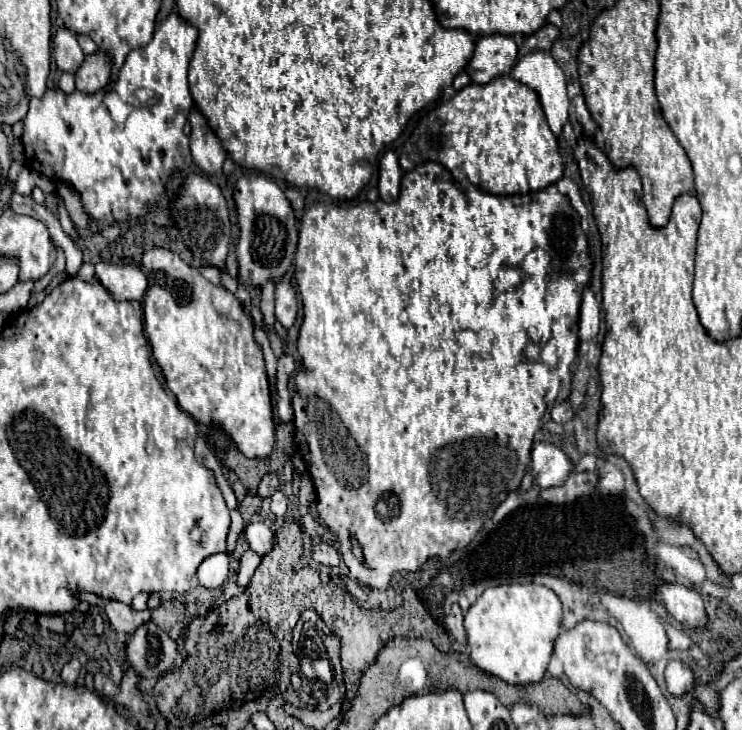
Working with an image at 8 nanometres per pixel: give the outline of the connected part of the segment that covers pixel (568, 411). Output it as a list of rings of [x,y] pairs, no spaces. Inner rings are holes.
[[[567,401],[555,404],[551,410],[551,418],[554,422],[562,423],[566,421],[566,418],[571,417],[574,417],[574,412]]]

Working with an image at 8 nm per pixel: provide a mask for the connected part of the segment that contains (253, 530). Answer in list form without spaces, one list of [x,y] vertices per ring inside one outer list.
[[[261,521],[249,524],[245,536],[247,536],[249,547],[253,548],[259,556],[265,556],[273,548],[273,542],[275,542],[273,530]]]

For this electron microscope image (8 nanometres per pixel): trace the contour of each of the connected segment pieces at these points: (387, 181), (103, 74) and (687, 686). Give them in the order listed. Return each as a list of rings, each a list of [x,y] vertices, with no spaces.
[[[389,150],[379,162],[379,194],[383,202],[395,202],[401,186],[401,168],[397,156]]]
[[[95,52],[91,56],[85,56],[85,62],[75,74],[77,90],[81,90],[83,94],[95,94],[109,84],[109,74],[111,74],[111,60],[107,54]]]
[[[673,660],[665,668],[665,682],[667,682],[667,692],[671,696],[683,698],[695,688],[695,674],[685,662]]]

